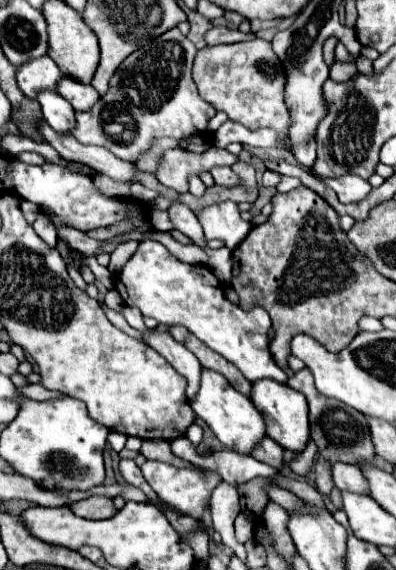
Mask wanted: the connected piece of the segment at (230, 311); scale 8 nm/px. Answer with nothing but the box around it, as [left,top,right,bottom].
[116,240,288,384]

